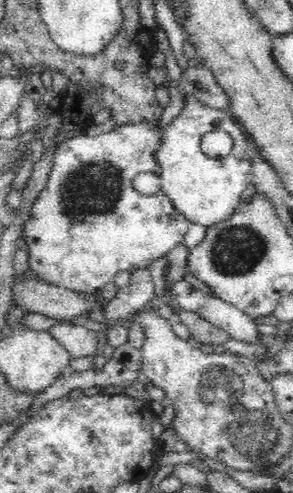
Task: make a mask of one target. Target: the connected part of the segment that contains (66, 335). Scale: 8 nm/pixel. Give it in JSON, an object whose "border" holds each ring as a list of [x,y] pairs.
{"border":[[[62,323],[50,328],[49,332],[72,354],[73,359],[90,358],[94,361],[95,356],[102,354],[102,334],[87,327]]]}

